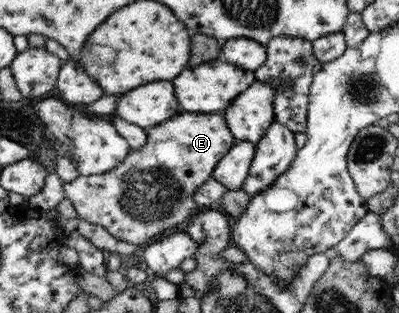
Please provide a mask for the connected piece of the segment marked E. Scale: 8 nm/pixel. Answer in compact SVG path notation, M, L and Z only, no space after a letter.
M181 112L176 118L164 122L164 126L151 126L145 129L146 144L142 146L142 158L134 162L134 154L124 158L125 174L116 174L116 170L108 170L106 174L79 175L75 180L64 183L64 196L72 202L78 218L88 220L104 227L118 240L132 244L142 244L162 234L162 230L178 228L190 216L196 216L195 192L200 185L211 180L216 164L236 143L235 135L227 126L222 113L190 114Z

